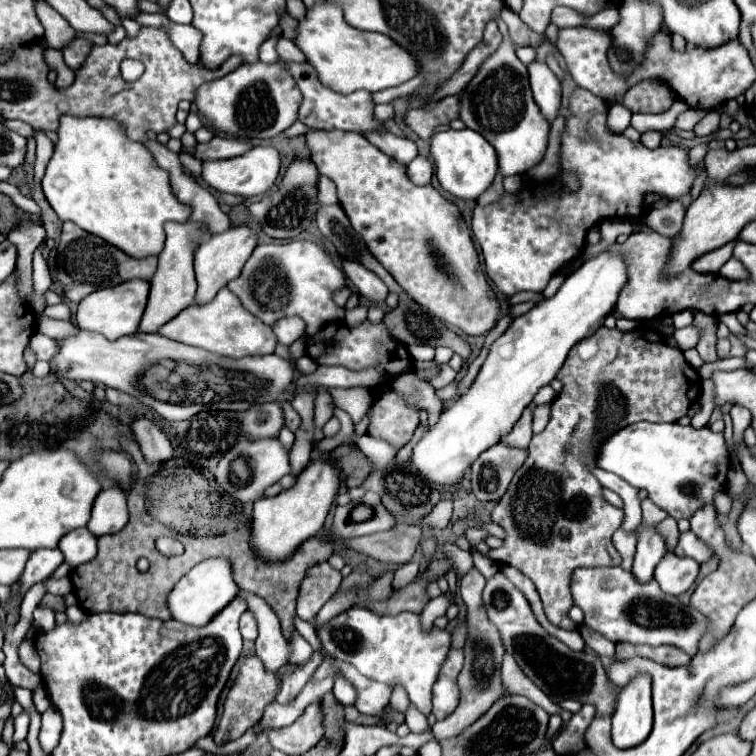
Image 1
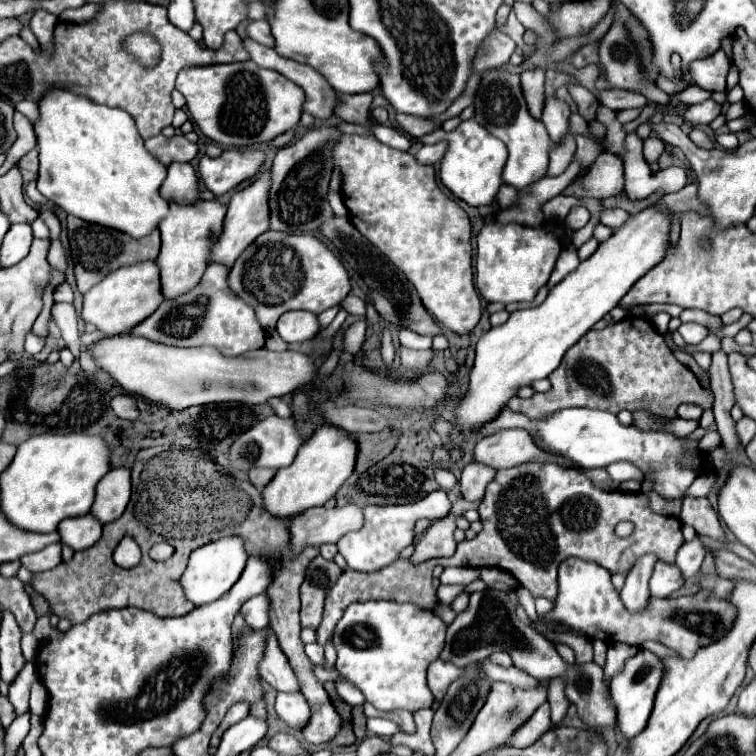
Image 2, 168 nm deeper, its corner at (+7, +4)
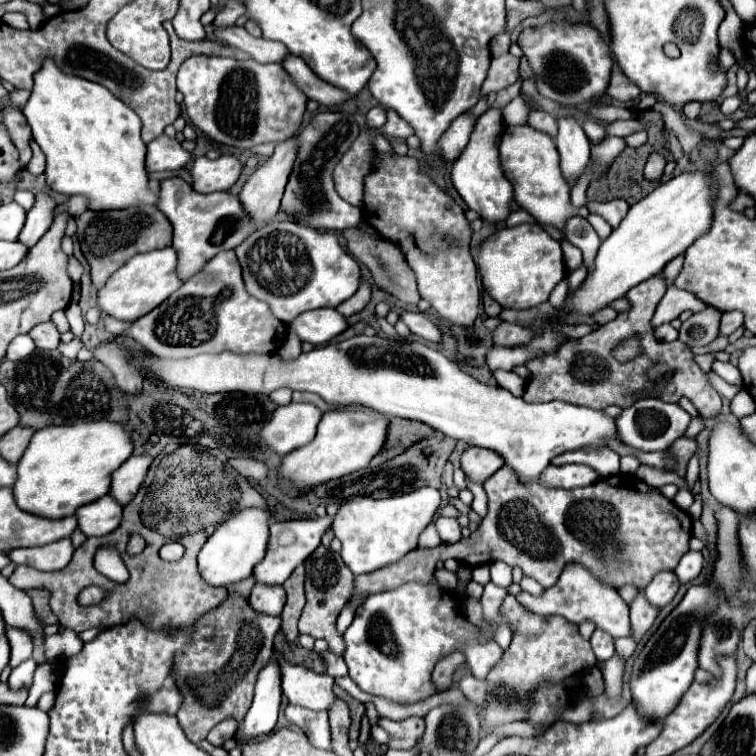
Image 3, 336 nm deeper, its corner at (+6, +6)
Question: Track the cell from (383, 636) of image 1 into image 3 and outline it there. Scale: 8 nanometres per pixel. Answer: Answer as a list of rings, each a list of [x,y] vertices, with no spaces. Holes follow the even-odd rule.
[[[435,577],[429,583],[413,583],[411,581],[411,583],[401,585],[399,589],[369,595],[367,601],[357,609],[355,619],[343,637],[347,643],[343,657],[349,667],[349,677],[365,693],[387,697],[387,699],[393,699],[397,703],[405,703],[405,705],[417,703],[417,701],[427,699],[429,695],[435,693],[431,673],[433,673],[435,663],[439,659],[443,659],[445,655],[461,651],[469,659],[471,671],[477,679],[485,679],[489,669],[503,655],[501,647],[495,641],[481,641],[479,627],[475,627],[467,617],[461,615],[459,603],[453,599],[453,595],[449,595],[441,589],[441,585],[437,583]]]

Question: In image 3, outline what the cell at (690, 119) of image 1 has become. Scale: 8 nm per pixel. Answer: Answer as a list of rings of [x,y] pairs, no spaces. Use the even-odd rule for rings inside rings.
[[[739,93],[733,95],[733,97],[727,97],[727,99],[721,103],[721,113],[731,115],[731,113],[735,113],[743,103],[745,103],[745,99],[743,99]]]

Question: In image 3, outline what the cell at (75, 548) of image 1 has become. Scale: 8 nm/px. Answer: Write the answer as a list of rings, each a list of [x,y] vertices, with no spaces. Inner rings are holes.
[[[107,493],[105,497],[79,507],[75,515],[79,519],[79,529],[87,537],[101,537],[117,529],[123,517],[123,507],[119,501],[115,501],[113,495]]]

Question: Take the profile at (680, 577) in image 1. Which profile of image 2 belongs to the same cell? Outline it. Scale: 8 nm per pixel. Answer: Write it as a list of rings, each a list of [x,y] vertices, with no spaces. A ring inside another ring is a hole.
[[[656,563],[650,577],[650,593],[654,597],[668,597],[684,585],[684,575],[676,565]]]

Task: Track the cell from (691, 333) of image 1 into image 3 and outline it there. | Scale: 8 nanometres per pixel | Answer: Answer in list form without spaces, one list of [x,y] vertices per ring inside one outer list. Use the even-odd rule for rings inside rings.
[[[705,307],[699,313],[693,313],[687,321],[683,321],[683,327],[679,329],[679,341],[695,347],[705,347],[719,335],[719,323],[721,323],[721,311],[713,307]]]

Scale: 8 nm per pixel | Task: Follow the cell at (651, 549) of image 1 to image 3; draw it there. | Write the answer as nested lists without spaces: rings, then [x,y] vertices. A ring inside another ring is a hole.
[[[639,591],[637,599],[631,603],[631,639],[635,639],[639,643],[645,637],[645,633],[653,627],[657,613],[659,613],[659,609],[649,605],[645,601],[643,593]]]

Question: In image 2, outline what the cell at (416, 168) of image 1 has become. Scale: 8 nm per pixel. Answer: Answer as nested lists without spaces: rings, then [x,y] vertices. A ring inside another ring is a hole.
[[[436,143],[436,145],[422,145],[414,157],[416,157],[416,161],[418,161],[420,165],[434,165],[434,163],[438,163],[438,161],[442,159],[444,149],[446,149],[446,145],[444,145],[444,143]]]

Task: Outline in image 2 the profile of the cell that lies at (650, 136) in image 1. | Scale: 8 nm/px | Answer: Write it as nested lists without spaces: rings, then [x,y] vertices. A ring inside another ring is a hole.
[[[650,135],[644,139],[644,159],[646,161],[656,161],[662,149],[664,149],[664,143],[656,135]]]

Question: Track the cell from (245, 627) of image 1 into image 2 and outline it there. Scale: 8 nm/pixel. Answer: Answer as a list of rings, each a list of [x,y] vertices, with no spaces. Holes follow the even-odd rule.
[[[262,593],[262,595],[256,595],[256,597],[248,599],[242,605],[240,615],[244,617],[246,625],[254,631],[268,627],[268,597]]]

